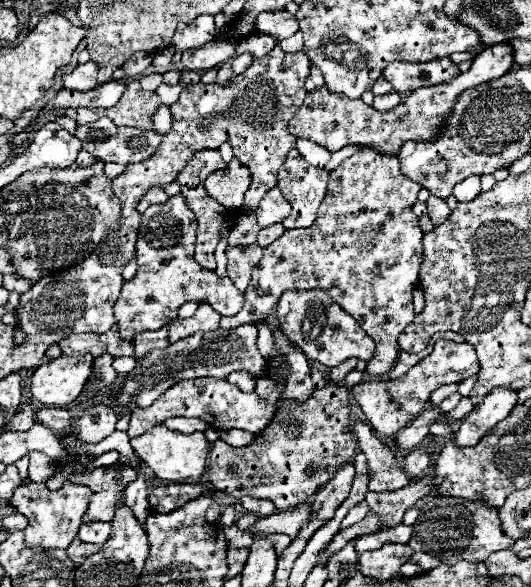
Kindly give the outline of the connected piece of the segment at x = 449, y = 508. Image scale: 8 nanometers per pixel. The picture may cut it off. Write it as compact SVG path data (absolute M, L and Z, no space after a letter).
M433 496L421 504L421 514L413 524L409 546L415 550L411 556L423 570L433 570L439 564L457 564L459 560L483 562L489 554L511 548L513 540L501 532L497 508L483 500L461 500L449 496Z

